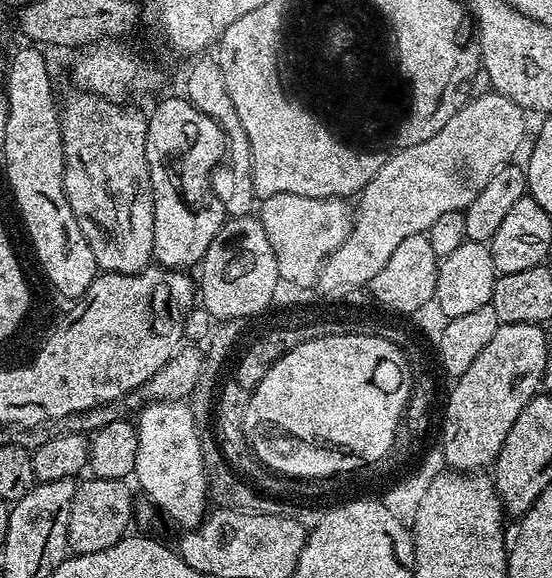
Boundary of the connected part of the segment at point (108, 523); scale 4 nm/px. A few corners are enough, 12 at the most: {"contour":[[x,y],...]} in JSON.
{"contour":[[124,479],[78,483],[68,513],[73,554],[128,533],[135,497]]}

